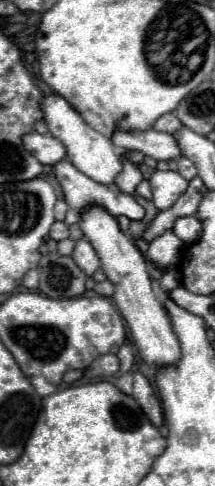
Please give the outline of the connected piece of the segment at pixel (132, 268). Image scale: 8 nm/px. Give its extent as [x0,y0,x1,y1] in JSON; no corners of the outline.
[80,207,180,369]

